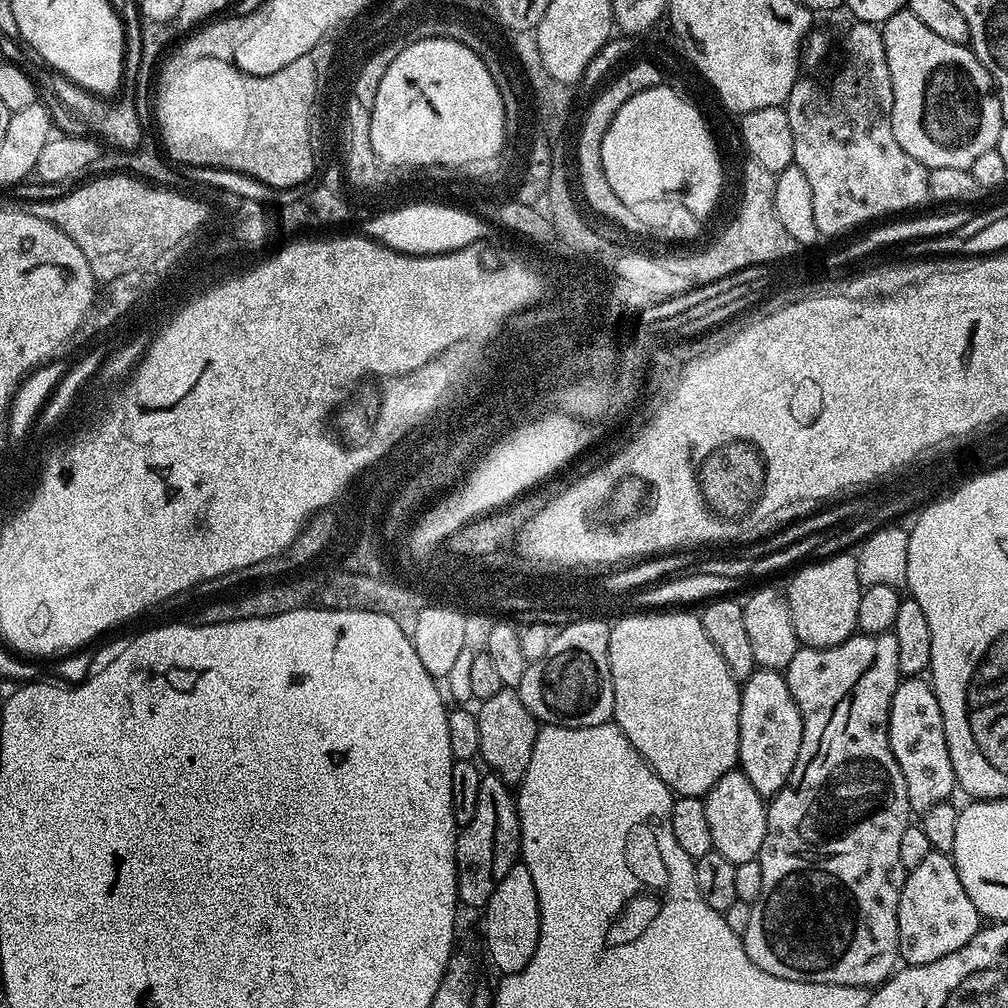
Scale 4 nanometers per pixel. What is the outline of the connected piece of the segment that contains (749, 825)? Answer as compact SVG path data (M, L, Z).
M742 770L727 772L703 797L706 806L706 820L710 822L712 847L730 858L732 864L741 864L757 859L768 833L768 809L765 797L754 790L750 778Z

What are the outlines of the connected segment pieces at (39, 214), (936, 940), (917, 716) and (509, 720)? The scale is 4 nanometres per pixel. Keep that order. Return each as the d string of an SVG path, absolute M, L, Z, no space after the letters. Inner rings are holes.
M132 174L127 175L100 176L57 200L40 200L37 204L28 204L26 208L27 212L34 214L34 218L42 218L58 226L58 230L62 230L62 234L66 234L66 238L70 238L70 242L74 242L74 246L78 246L78 250L86 254L86 262L90 262L90 270L100 282L111 282L120 275L140 270L144 265L153 265L158 253L169 245L181 247L178 243L182 232L180 228L186 228L180 214L180 204L166 204L166 194L169 191L167 187L151 188L148 185L150 183L143 179Z
M933 852L917 868L905 875L902 894L898 898L898 934L900 959L905 965L929 964L962 950L982 927L980 911L970 902L970 894L958 878L956 865L945 853Z
M901 679L890 706L888 737L902 776L906 778L906 792L913 813L929 812L934 806L945 803L952 791L957 791L954 766L946 746L944 715L938 706L936 691L927 679Z
M497 690L490 699L479 705L480 720L478 716L482 757L484 756L485 762L492 767L489 769L495 770L512 782L524 780L538 743L536 716L516 695L517 693L512 690Z

